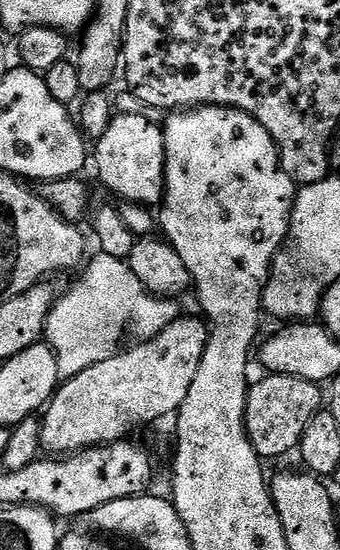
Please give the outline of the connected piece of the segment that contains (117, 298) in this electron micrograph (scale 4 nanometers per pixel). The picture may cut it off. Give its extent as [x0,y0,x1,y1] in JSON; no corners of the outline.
[43,253,180,380]

